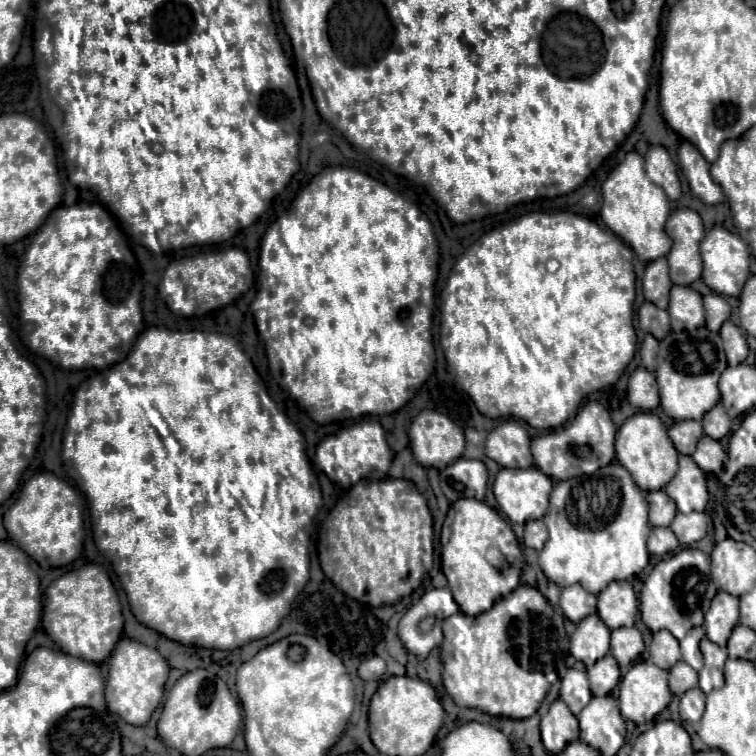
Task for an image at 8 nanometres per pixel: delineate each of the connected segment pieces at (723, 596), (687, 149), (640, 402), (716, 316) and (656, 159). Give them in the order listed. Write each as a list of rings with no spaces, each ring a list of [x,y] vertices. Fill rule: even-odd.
[[[718,591],[704,619],[708,639],[720,647],[726,647],[728,637],[736,625],[738,625],[738,597],[726,591]]]
[[[684,141],[678,149],[678,161],[682,175],[688,179],[688,185],[696,197],[700,197],[704,203],[722,203],[724,193],[718,183],[710,177],[710,163],[700,155],[700,151]]]
[[[638,367],[628,381],[628,401],[636,409],[656,409],[658,407],[658,385],[654,375],[644,367]]]
[[[716,293],[704,297],[704,309],[706,309],[706,327],[710,331],[718,331],[722,323],[730,319],[732,313],[732,307],[726,303],[726,299]]]
[[[650,147],[644,159],[646,159],[648,177],[666,191],[668,199],[672,201],[680,199],[682,189],[680,189],[678,169],[676,169],[676,163],[670,159],[668,151],[664,147]]]

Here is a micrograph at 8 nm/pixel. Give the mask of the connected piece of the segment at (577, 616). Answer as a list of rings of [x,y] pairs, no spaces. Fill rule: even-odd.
[[[570,585],[562,589],[560,595],[560,609],[564,615],[572,621],[578,623],[582,617],[588,617],[590,613],[596,613],[596,595],[588,593],[582,585]]]

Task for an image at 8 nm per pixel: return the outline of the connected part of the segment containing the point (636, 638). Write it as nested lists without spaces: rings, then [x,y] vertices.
[[[626,627],[626,629],[614,629],[612,631],[612,643],[610,651],[616,657],[618,665],[622,669],[628,669],[632,661],[644,651],[644,641],[642,633],[636,627]]]

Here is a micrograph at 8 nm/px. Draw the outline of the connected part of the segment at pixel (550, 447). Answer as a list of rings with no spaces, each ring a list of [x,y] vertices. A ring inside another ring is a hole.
[[[590,401],[578,411],[574,421],[532,439],[534,463],[542,473],[552,477],[554,481],[564,481],[570,477],[594,473],[602,465],[608,465],[614,459],[614,435],[616,427],[610,419],[608,409],[602,407],[598,401]]]

